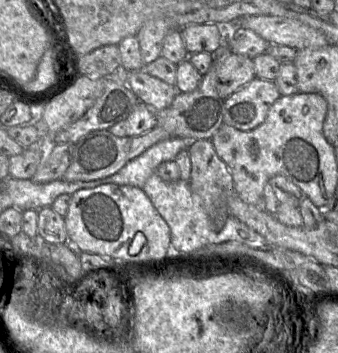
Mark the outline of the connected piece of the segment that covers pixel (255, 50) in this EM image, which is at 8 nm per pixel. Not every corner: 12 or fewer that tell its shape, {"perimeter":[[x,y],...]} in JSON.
{"perimeter":[[222,26],[232,53],[251,59],[270,43],[250,29]]}

